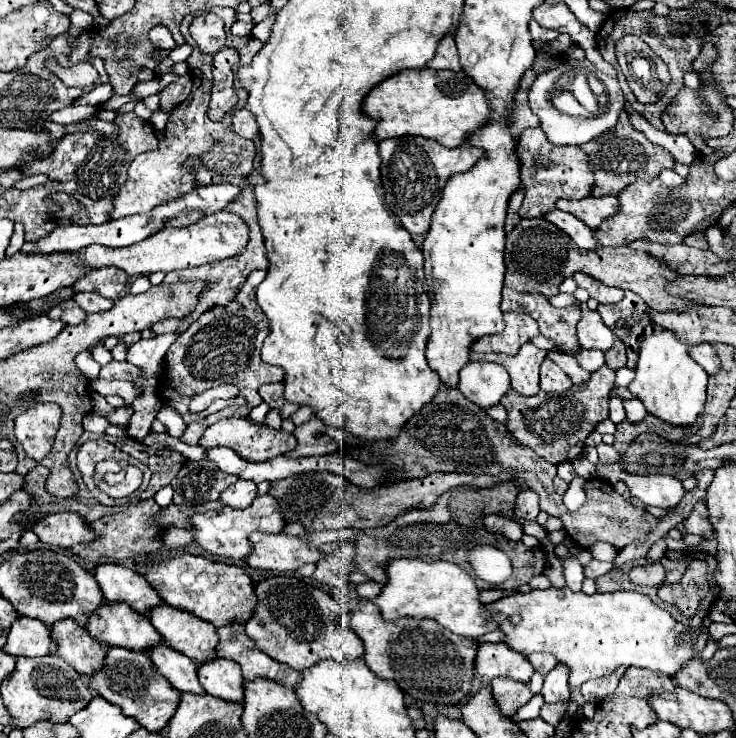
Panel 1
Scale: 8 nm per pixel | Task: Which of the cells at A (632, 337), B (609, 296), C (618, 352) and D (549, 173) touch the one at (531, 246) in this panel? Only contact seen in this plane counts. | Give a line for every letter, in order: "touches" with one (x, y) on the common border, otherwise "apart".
A: touches (639, 297)
B: touches (599, 281)
C: apart
D: touches (530, 218)

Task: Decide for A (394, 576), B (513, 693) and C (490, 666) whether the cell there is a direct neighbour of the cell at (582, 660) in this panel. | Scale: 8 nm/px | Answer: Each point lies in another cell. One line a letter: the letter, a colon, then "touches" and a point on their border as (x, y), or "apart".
A: touches (491, 616)
B: apart
C: touches (514, 650)

